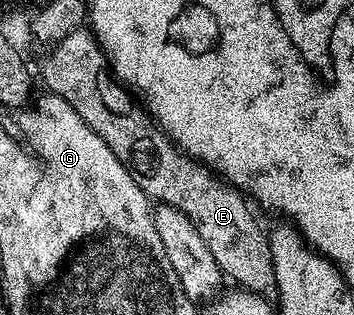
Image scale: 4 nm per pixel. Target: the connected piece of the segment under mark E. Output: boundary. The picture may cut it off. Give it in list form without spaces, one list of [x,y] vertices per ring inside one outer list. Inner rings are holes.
[[[86,27],[78,28],[47,53],[50,54],[42,65],[42,81],[47,85],[45,88],[64,99],[64,103],[68,103],[72,111],[76,111],[76,115],[80,115],[80,119],[84,119],[84,123],[88,123],[88,127],[92,127],[92,131],[96,131],[96,135],[100,135],[100,139],[104,139],[104,143],[112,147],[112,155],[116,155],[116,159],[124,163],[126,170],[134,176],[136,183],[146,192],[151,202],[171,205],[191,220],[207,243],[208,250],[212,251],[223,278],[230,280],[231,277],[238,284],[235,286],[241,287],[247,293],[273,294],[276,290],[276,267],[272,267],[270,238],[267,230],[262,230],[261,223],[254,218],[254,213],[250,210],[251,202],[233,185],[227,185],[219,174],[186,156],[171,141],[170,136],[155,125],[153,117],[135,100],[131,90],[116,80],[107,55],[93,32]]]

